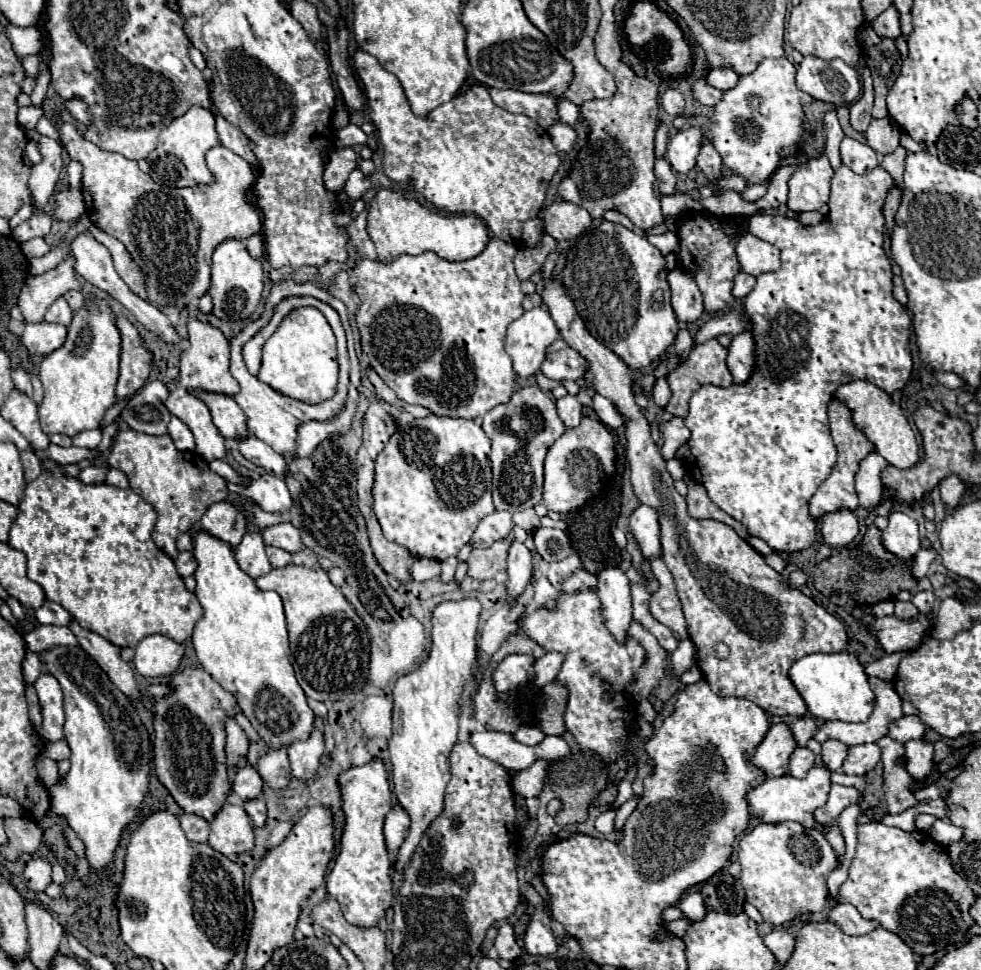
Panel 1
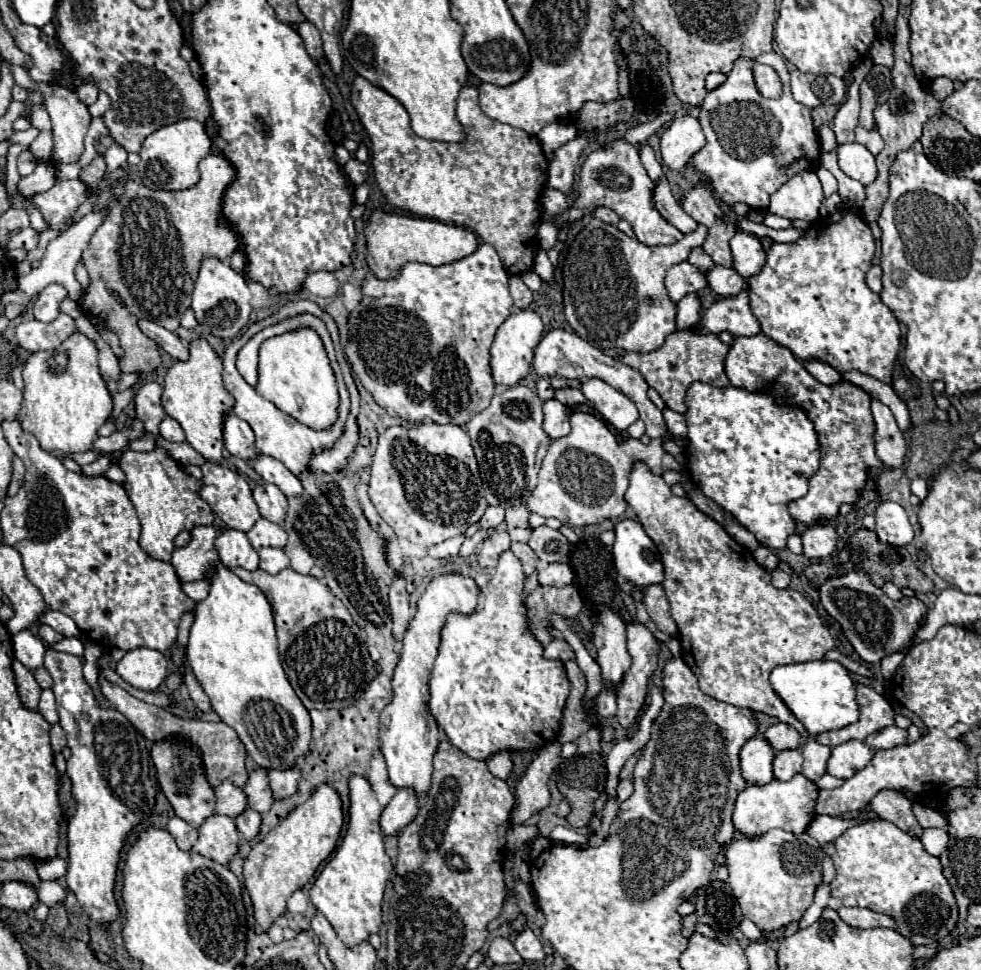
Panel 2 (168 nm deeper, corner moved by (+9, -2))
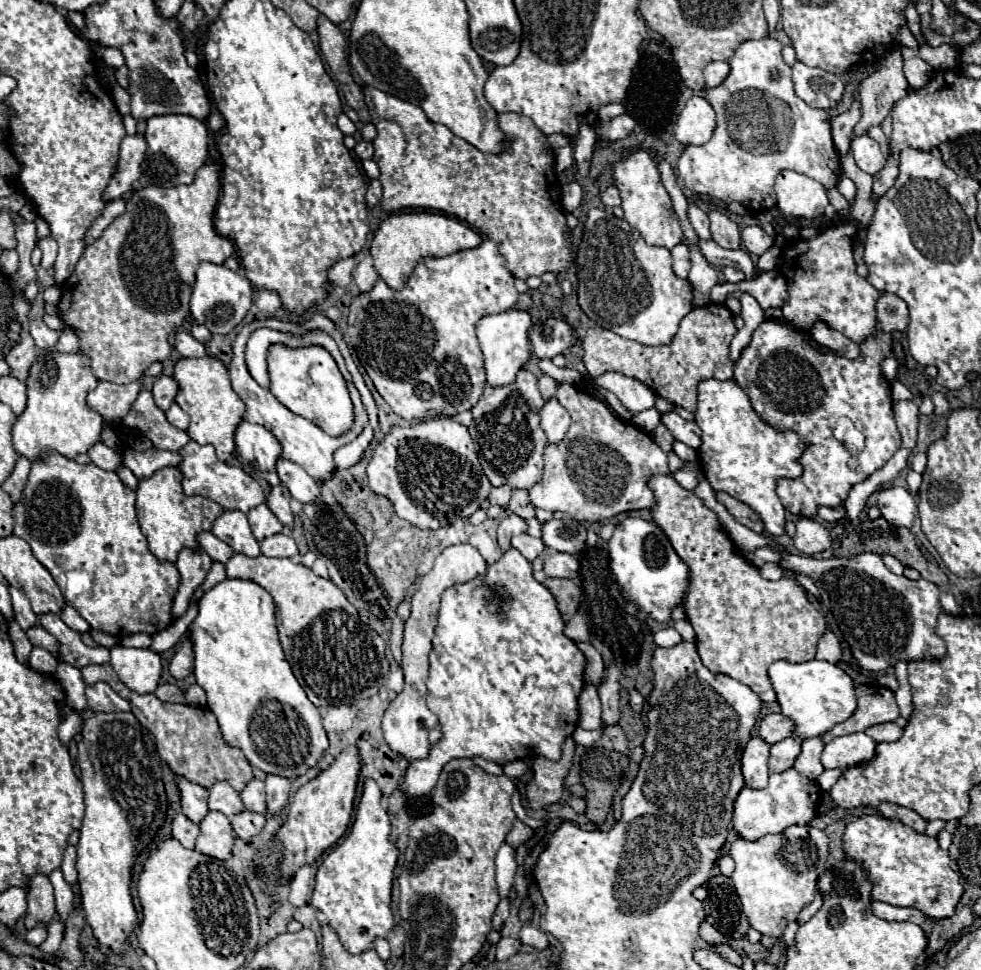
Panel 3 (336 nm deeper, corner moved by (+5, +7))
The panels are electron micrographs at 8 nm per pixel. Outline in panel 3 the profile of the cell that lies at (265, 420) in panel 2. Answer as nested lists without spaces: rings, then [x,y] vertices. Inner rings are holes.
[[[257,319],[257,321],[251,321],[247,325],[243,325],[241,333],[237,335],[235,343],[233,343],[233,359],[231,359],[231,365],[229,365],[229,379],[231,379],[231,385],[233,385],[233,391],[243,399],[243,403],[247,405],[247,411],[245,411],[245,419],[249,423],[261,423],[265,429],[269,429],[277,441],[281,443],[283,447],[283,457],[301,465],[317,483],[325,481],[331,477],[331,473],[335,471],[335,463],[333,463],[333,453],[351,443],[353,441],[353,431],[349,429],[345,435],[339,435],[339,437],[331,437],[331,435],[323,435],[321,429],[317,429],[313,423],[307,423],[303,417],[291,413],[287,407],[283,407],[269,389],[263,389],[257,385],[257,381],[249,375],[247,371],[247,365],[245,365],[245,343],[249,339],[249,335],[259,329],[259,327],[271,327],[271,329],[279,329],[279,331],[289,331],[289,333],[295,333],[295,335],[301,335],[303,333],[303,323],[293,323],[293,321],[279,321],[279,319]]]

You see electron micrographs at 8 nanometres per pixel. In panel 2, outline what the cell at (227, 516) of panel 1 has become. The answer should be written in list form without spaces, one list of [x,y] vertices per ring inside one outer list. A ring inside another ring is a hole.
[[[197,526],[191,532],[193,540],[185,548],[175,548],[171,564],[181,582],[205,580],[207,574],[213,572],[219,562],[215,550],[217,532],[215,526]]]

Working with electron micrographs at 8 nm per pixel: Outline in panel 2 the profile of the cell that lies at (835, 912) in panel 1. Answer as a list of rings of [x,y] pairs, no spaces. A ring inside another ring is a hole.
[[[839,908],[839,916],[853,928],[895,928],[895,920],[887,914],[879,914],[867,908]]]

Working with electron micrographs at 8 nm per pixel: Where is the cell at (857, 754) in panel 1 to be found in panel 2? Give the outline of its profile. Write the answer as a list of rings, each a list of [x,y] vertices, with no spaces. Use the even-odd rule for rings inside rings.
[[[849,740],[831,750],[827,760],[827,774],[837,778],[851,778],[855,772],[865,768],[873,758],[873,750],[859,740]]]

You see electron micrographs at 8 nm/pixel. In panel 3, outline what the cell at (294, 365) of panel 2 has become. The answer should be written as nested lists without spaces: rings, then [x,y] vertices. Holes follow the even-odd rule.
[[[275,343],[269,347],[267,355],[269,363],[269,391],[295,415],[301,415],[321,427],[325,433],[337,437],[351,429],[353,425],[353,403],[349,391],[345,387],[345,379],[339,373],[335,359],[325,351],[325,347],[309,345],[309,347],[285,347]]]

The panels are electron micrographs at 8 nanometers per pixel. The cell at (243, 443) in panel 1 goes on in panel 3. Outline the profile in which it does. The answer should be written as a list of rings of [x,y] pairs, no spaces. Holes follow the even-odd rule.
[[[279,459],[275,465],[275,471],[279,479],[285,483],[285,487],[291,491],[291,495],[301,503],[311,503],[319,497],[319,485],[317,481],[307,475],[297,463],[289,459]]]

